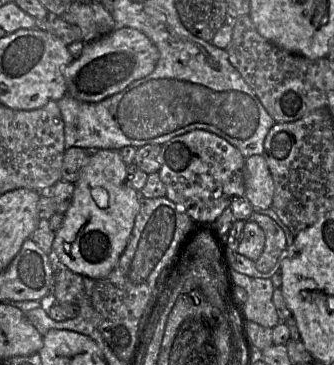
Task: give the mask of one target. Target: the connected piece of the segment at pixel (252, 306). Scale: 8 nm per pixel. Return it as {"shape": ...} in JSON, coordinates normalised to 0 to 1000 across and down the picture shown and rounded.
{"shape":[[[701,740],[692,751],[704,781],[731,789],[740,800],[743,816],[728,838],[740,877],[820,899],[838,879],[817,830],[823,789],[814,770],[799,762],[746,759]]]}

